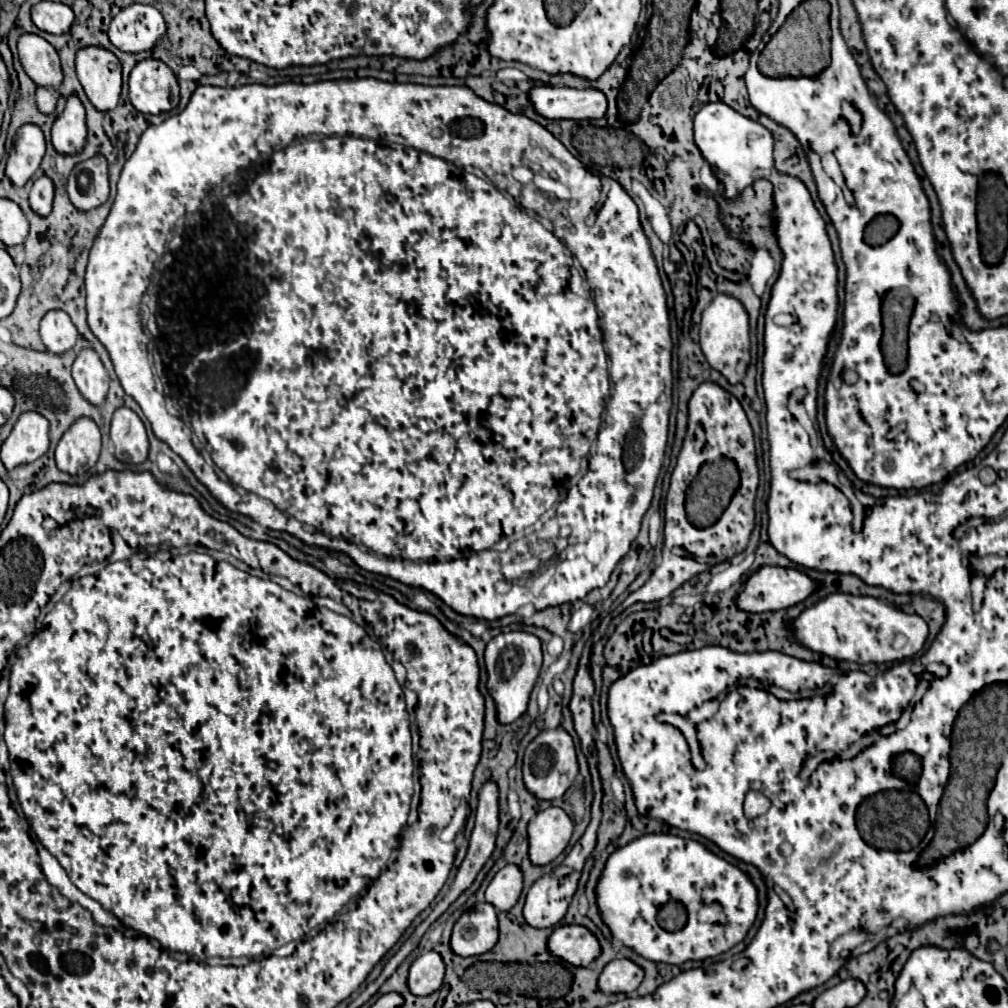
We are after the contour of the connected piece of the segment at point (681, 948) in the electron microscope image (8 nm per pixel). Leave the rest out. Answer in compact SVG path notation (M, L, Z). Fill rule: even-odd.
M644 834L618 848L604 866L596 894L602 920L614 938L648 960L668 964L722 954L722 932L718 932L718 924L700 924L696 920L702 904L716 900L724 906L728 924L722 926L732 926L732 914L758 914L758 890L746 872L712 854L704 844L672 834ZM670 898L680 898L688 906L688 914L692 914L690 922L678 932L666 932L656 922L658 908Z

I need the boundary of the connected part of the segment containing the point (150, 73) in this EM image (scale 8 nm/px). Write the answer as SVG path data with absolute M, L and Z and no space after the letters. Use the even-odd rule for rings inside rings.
M154 58L138 62L130 72L130 102L142 114L170 112L178 106L178 82L174 72Z

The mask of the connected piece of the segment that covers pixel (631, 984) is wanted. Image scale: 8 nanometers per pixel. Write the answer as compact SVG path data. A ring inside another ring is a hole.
M616 958L600 974L598 986L600 990L610 994L620 994L620 992L628 994L634 992L642 980L644 980L644 970L638 964L634 964L628 958Z

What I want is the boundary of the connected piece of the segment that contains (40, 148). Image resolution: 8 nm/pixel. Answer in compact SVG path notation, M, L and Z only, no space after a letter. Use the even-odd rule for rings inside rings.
M24 124L14 136L14 146L6 162L6 176L14 186L24 186L38 170L44 156L44 134L36 124Z

